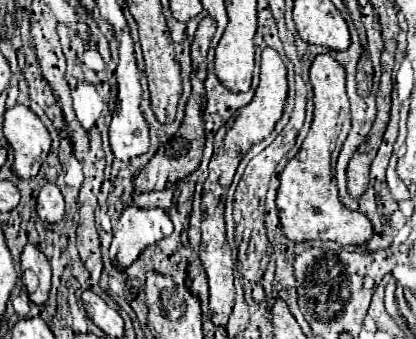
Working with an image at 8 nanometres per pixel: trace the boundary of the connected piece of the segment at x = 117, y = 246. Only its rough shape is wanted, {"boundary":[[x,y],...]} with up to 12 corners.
{"boundary":[[127,207],[109,257],[127,269],[149,245],[169,237],[163,209]]}

